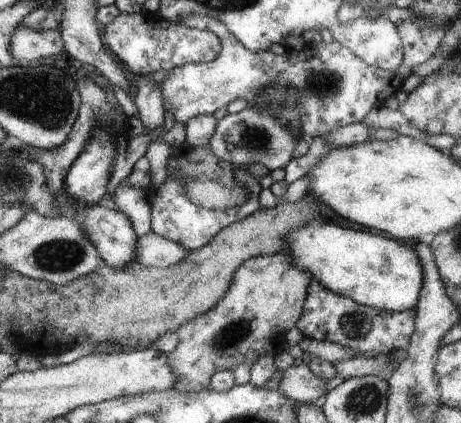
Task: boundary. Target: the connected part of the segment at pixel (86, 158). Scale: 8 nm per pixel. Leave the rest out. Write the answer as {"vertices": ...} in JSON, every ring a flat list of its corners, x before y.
{"vertices":[[105,128,93,130,89,144,66,173,65,192,69,198,89,206,104,202,116,154,113,144,113,136]]}

